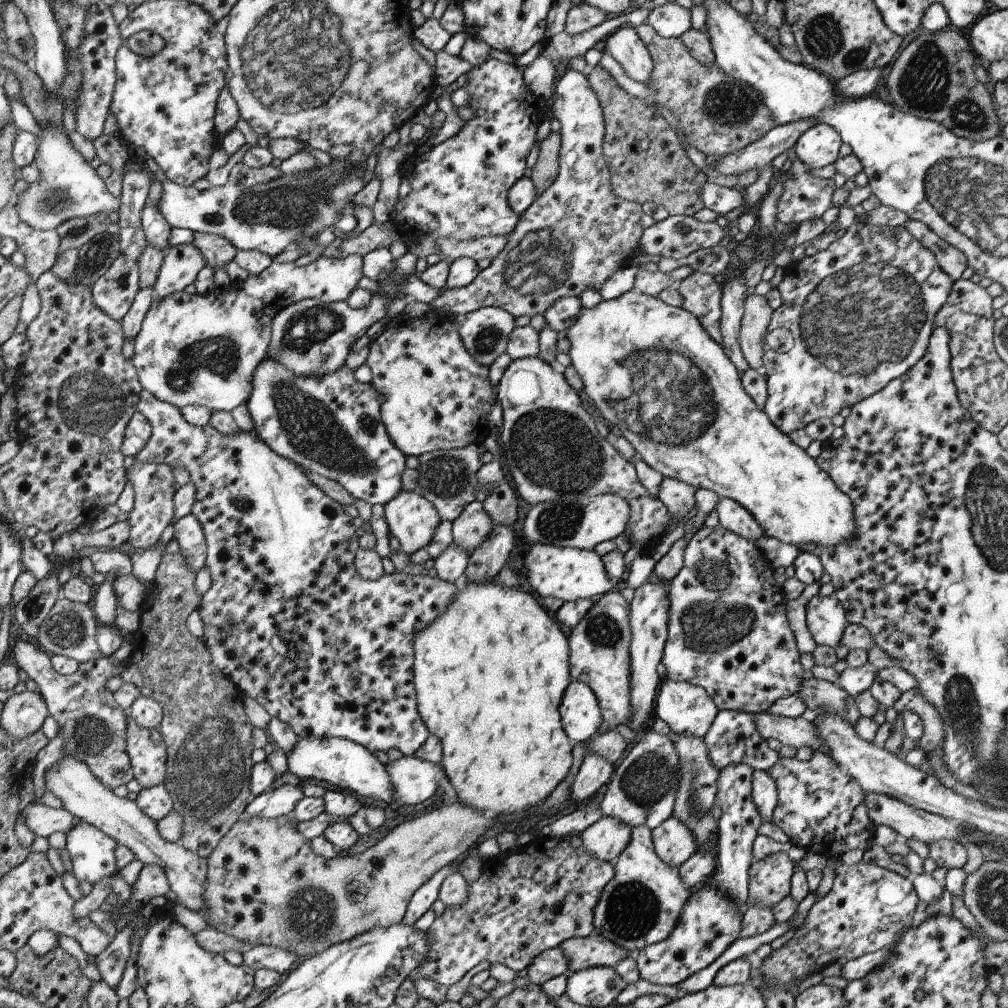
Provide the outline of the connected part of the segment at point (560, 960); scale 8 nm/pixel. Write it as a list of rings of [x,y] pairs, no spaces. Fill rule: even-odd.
[[[558,946],[543,950],[532,959],[526,969],[530,983],[543,985],[546,981],[565,973],[569,969],[569,961]]]

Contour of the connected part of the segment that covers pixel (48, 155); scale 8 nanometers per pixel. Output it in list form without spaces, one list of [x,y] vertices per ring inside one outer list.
[[[56,125],[41,128],[38,143],[35,161],[40,178],[28,183],[28,188],[15,198],[15,207],[22,222],[39,231],[54,231],[68,219],[94,216],[99,212],[110,214],[119,209],[121,200],[108,192],[102,176],[96,174],[96,170]]]

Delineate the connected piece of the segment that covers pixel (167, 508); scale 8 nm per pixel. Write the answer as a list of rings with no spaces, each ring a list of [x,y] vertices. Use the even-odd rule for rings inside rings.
[[[137,461],[129,468],[126,478],[131,482],[135,492],[133,509],[126,520],[130,526],[127,548],[129,551],[145,551],[160,540],[162,532],[172,522],[172,514],[176,512],[177,482],[175,474],[170,465]]]

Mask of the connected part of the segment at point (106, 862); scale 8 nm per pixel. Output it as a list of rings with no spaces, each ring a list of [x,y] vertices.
[[[78,820],[66,835],[65,849],[70,854],[72,873],[79,882],[88,880],[94,884],[118,873],[114,857],[118,844],[109,834],[86,821]]]

